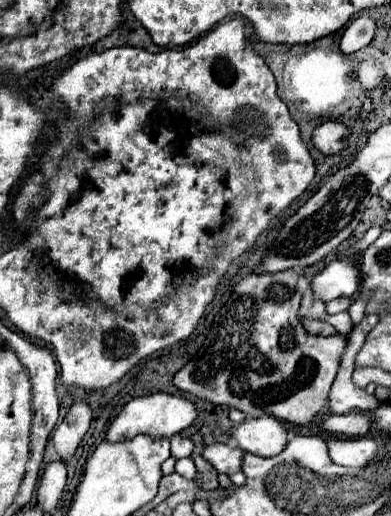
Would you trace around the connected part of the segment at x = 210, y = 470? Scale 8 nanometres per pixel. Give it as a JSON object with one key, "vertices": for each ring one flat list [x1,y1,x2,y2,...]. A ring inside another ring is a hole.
{"vertices":[[202,457,194,459,196,463,196,477,192,479,200,489,218,489,218,473,216,469,206,463]]}

